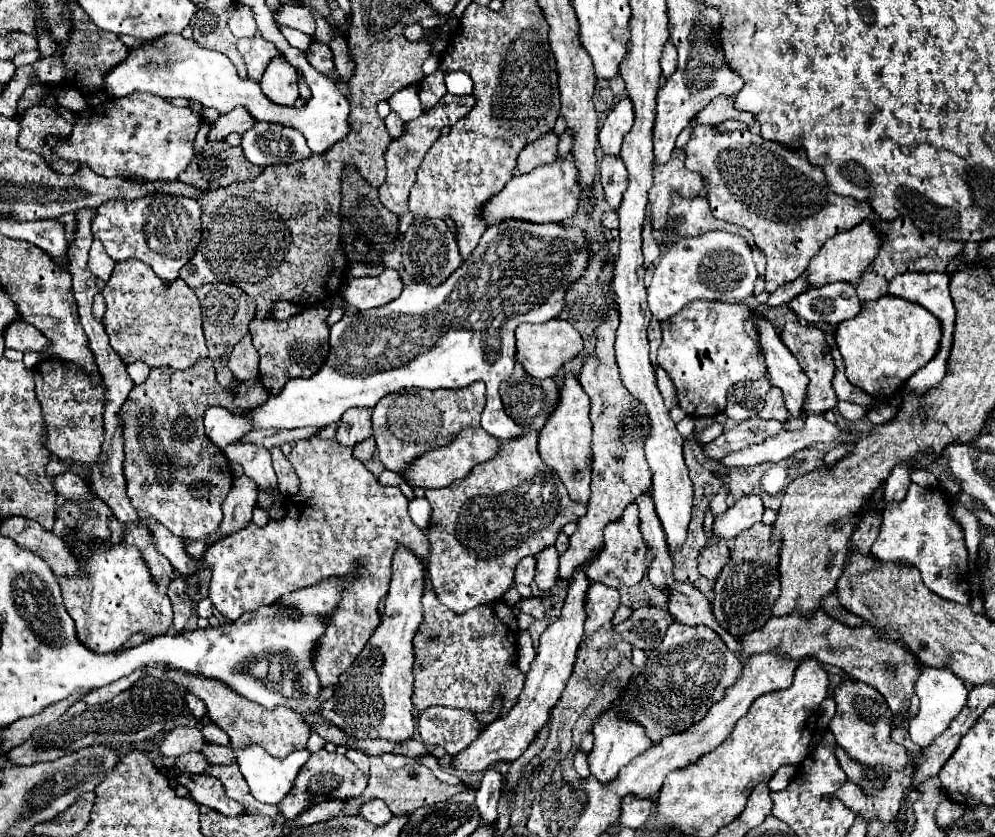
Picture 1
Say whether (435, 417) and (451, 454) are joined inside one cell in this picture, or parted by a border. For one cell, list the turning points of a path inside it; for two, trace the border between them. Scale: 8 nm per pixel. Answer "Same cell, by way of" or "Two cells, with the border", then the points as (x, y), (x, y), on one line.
Two cells, with the border (422, 455), (431, 450), (446, 447), (446, 445), (452, 443), (460, 431), (470, 427)

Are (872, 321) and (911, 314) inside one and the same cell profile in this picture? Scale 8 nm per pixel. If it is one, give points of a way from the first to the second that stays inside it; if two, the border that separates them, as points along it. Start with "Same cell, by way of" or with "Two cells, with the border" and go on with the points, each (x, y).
Same cell, by way of (888, 338), (911, 338)

